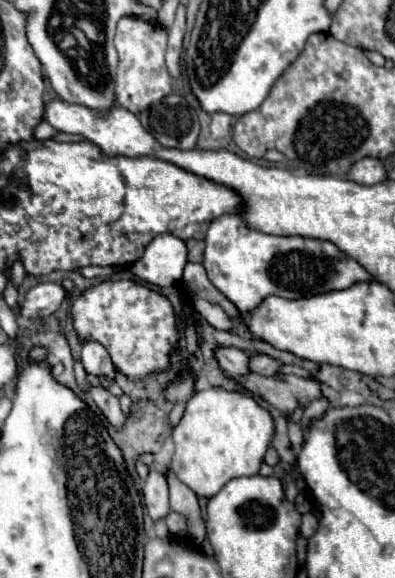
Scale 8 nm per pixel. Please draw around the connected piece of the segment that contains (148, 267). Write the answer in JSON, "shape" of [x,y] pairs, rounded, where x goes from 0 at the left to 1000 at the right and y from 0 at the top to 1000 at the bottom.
{"shape":[[[435,405],[395,408],[365,443],[329,457],[329,471],[354,484],[390,495],[446,495],[461,484],[461,467],[471,457],[471,422]]]}

